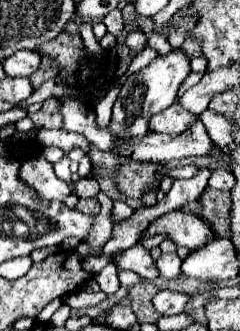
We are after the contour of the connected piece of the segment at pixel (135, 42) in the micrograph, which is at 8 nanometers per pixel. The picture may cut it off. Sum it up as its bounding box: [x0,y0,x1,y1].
[126,30,146,54]

